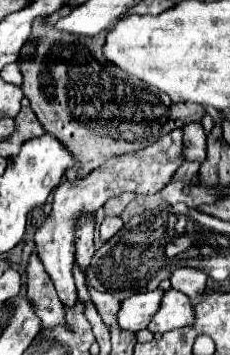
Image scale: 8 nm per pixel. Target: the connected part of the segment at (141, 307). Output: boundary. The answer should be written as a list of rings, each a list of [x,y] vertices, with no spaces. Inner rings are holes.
[[[154,289],[154,291],[144,291],[138,295],[132,295],[122,301],[122,311],[118,311],[118,323],[126,327],[128,331],[140,331],[146,329],[150,319],[160,307],[160,301],[164,297],[164,289]]]

